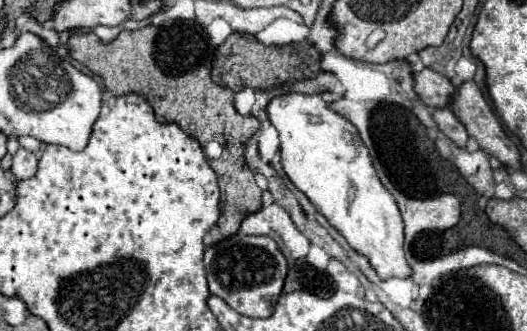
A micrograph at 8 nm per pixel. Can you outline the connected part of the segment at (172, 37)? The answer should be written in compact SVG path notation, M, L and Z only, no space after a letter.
M165 22L163 26L145 26L141 30L123 30L113 42L101 42L93 32L69 36L67 50L71 58L85 64L91 72L99 74L105 88L117 96L135 92L147 98L159 122L175 122L189 136L195 136L201 146L217 140L223 146L219 160L209 160L209 166L219 178L221 186L221 216L215 230L207 232L205 246L213 246L233 236L241 220L261 208L261 188L255 184L253 172L245 172L245 142L259 128L259 120L249 114L255 102L255 90L243 88L235 94L225 86L217 86L211 80L211 42L205 36L203 26L191 22Z

